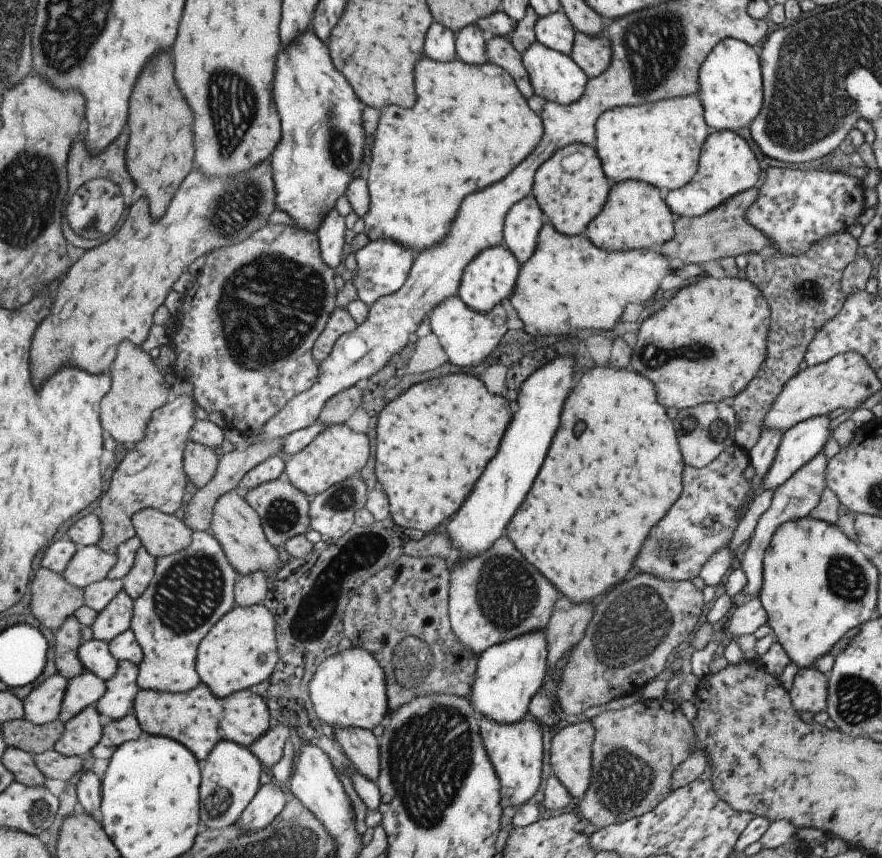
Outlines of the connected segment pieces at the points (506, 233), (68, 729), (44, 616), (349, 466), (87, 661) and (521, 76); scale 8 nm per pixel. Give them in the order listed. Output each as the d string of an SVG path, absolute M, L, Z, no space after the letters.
M531 194L509 207L502 226L502 240L519 264L535 250L536 236L544 221L541 209Z
M94 705L83 707L83 710L64 722L62 735L52 749L66 757L83 756L99 742L103 723Z
M37 568L29 588L29 614L53 631L62 626L73 611L83 605L82 589L70 585L59 573Z
M344 423L326 425L317 433L305 448L290 456L284 463L283 476L307 498L322 493L332 484L341 482L355 473L359 473L369 458L369 441L365 433L351 431Z
M90 639L83 641L77 650L78 659L82 663L82 667L92 672L102 681L106 681L115 674L117 661L107 648L107 643Z
M486 37L485 52L489 62L504 68L512 76L525 100L533 94L531 83L522 65L520 52L515 50L507 37Z

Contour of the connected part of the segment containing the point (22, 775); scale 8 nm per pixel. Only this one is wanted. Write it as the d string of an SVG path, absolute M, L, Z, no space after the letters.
M7 747L1 762L11 771L17 781L27 786L44 785L46 778L37 770L32 754L26 750Z

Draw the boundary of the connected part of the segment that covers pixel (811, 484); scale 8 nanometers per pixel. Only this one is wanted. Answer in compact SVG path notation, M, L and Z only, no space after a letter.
M819 451L811 460L807 461L797 472L794 472L781 486L772 493L769 507L759 516L754 531L749 539L749 546L745 546L739 569L743 570L747 578L747 585L739 591L735 599L740 603L757 596L762 585L762 564L764 563L764 552L769 544L771 536L779 528L780 524L788 520L807 517L807 514L819 504L819 496L826 484L824 472L826 471L827 458L823 451Z

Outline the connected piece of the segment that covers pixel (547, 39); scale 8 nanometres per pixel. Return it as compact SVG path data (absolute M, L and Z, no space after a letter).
M561 10L538 17L534 24L537 41L557 52L569 55L575 34L573 25Z

